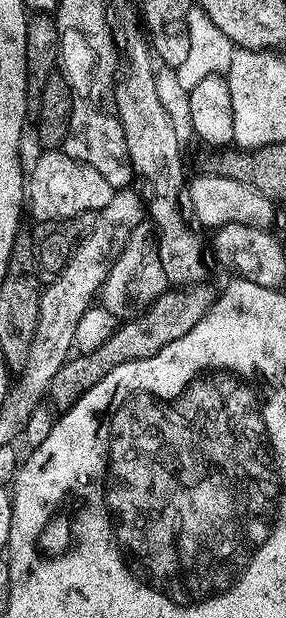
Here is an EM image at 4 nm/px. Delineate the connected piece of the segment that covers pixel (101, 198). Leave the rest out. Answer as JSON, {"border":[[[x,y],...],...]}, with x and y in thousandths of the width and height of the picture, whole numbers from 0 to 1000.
{"border":[[[157,241],[94,277],[94,338],[129,353],[133,362],[245,354],[290,341],[346,343],[388,325],[402,304],[360,288],[346,273],[280,264],[213,241]]]}

